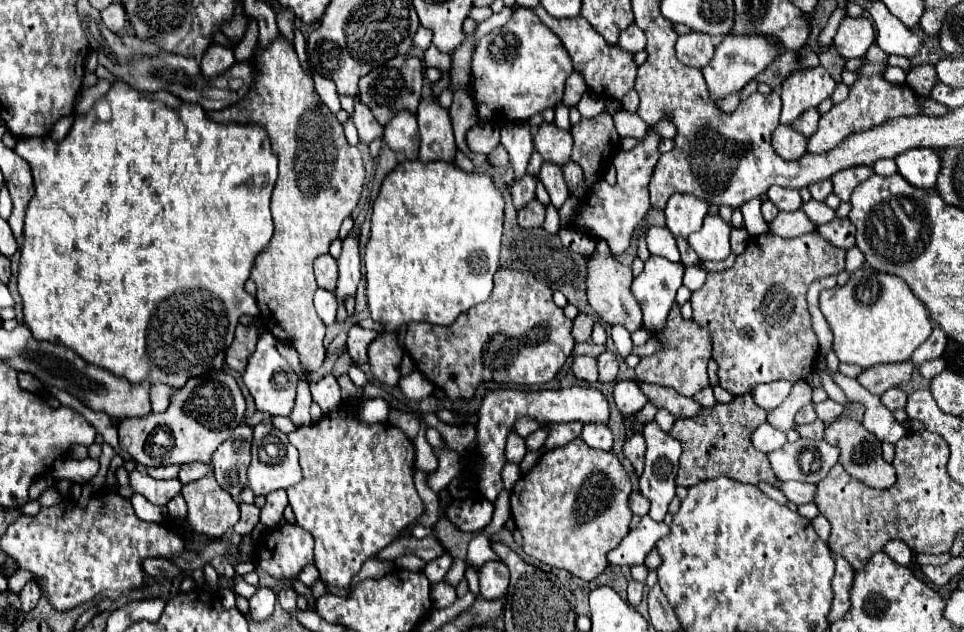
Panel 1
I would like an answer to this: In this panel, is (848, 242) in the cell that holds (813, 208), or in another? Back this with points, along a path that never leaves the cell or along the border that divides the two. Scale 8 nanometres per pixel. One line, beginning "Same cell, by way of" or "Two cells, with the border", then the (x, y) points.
Two cells, with the border (817, 226), (823, 225), (824, 223), (830, 223), (830, 221), (832, 221), (832, 219), (835, 219), (837, 216)

